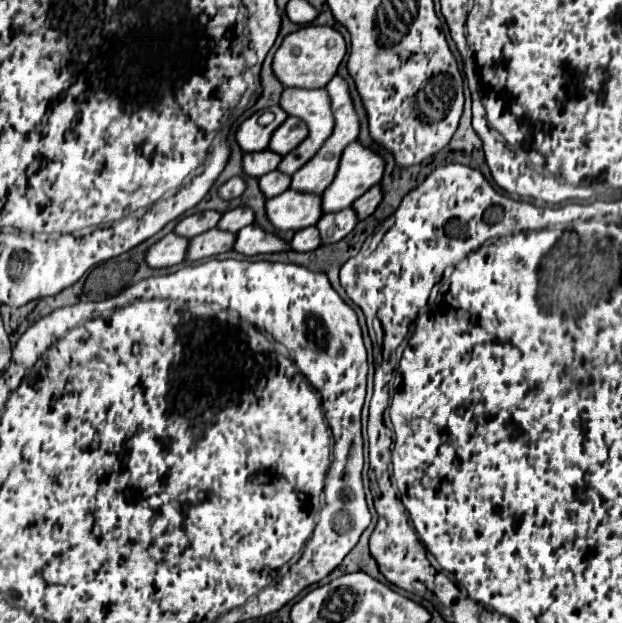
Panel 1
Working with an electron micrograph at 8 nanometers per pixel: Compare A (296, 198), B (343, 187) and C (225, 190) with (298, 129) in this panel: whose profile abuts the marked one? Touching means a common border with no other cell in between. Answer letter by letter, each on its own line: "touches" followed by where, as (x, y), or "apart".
A: apart
B: apart
C: apart

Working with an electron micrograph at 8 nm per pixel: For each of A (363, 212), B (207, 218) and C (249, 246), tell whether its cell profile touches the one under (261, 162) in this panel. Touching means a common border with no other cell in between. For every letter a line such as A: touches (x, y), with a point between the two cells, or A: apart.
A: apart
B: apart
C: apart

